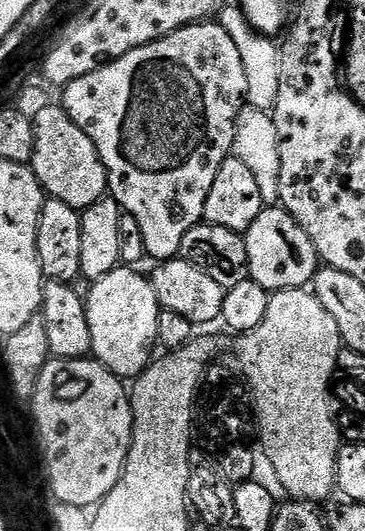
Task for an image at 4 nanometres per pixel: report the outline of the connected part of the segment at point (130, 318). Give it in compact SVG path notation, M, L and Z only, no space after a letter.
M114 269L105 278L95 279L92 291L86 294L86 305L95 361L121 380L135 380L149 367L153 357L152 345L155 347L158 342L162 307L151 281L145 275L143 278L124 269Z

